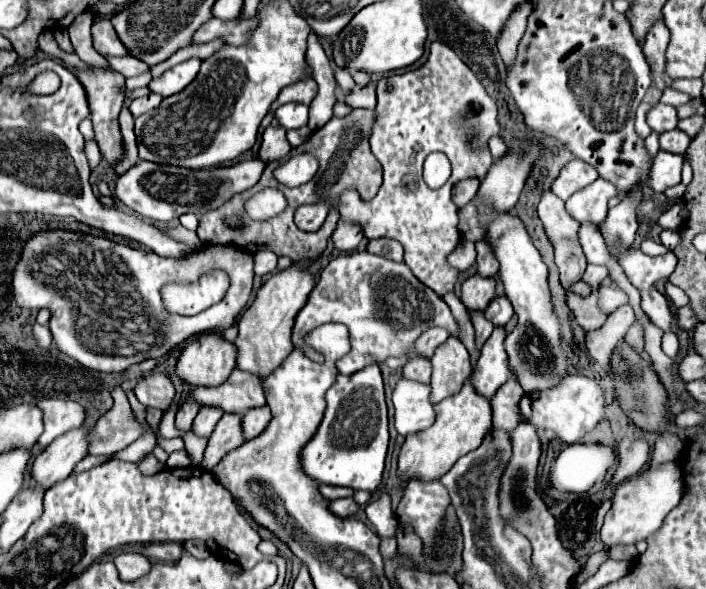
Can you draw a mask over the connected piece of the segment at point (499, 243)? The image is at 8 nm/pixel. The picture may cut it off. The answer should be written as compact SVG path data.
M480 208L480 210L482 210L482 218L490 222L488 224L488 232L486 232L486 240L494 248L494 254L496 254L496 258L500 262L500 278L504 282L506 296L510 298L510 302L512 302L512 306L514 306L514 310L518 314L516 328L506 336L506 352L508 352L512 374L514 374L514 378L518 380L518 384L522 386L522 390L526 394L548 390L548 388L560 384L564 376L568 376L568 356L566 356L564 346L562 346L560 318L556 314L556 308L554 308L554 302L552 302L552 294L550 294L550 286L548 286L548 268L542 262L542 256L534 248L528 232L524 230L524 226L522 226L518 216L514 216L514 214L492 214L488 208Z

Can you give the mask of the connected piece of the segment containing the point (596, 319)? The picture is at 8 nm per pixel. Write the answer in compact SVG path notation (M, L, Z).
M594 290L588 298L582 298L578 294L568 294L568 306L584 330L596 330L608 318L608 314L602 312L598 306L598 296L600 296L598 290Z

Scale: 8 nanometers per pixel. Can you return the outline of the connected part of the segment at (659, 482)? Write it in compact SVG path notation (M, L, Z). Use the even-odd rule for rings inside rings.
M664 462L660 466L650 466L646 472L624 480L612 496L612 508L604 518L600 530L602 542L610 548L616 544L636 544L640 540L656 534L666 518L666 514L678 506L682 496L682 474L676 462Z

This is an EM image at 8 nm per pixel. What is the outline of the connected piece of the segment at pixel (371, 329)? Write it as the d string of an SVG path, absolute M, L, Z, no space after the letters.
M352 252L352 254L344 254L344 256L338 256L334 258L320 274L320 280L316 282L314 290L310 292L308 296L308 302L304 304L304 308L298 312L296 320L294 320L294 328L292 328L292 344L302 350L310 360L314 362L324 362L324 356L322 354L316 354L310 346L304 344L302 336L306 332L310 332L312 328L324 324L324 322L340 322L348 328L350 332L350 344L352 344L352 350L342 356L338 362L336 362L336 368L340 374L354 374L356 370L362 370L370 364L380 364L384 362L386 358L390 356L408 356L410 350L414 348L416 344L416 338L420 338L420 334L432 326L444 326L446 330L450 330L452 336L458 336L458 324L448 308L448 304L434 292L430 290L428 286L424 286L414 274L412 270L404 264L404 262L394 262L394 260L388 260L388 258L382 258L382 256L376 256L376 254L370 254L370 252Z

